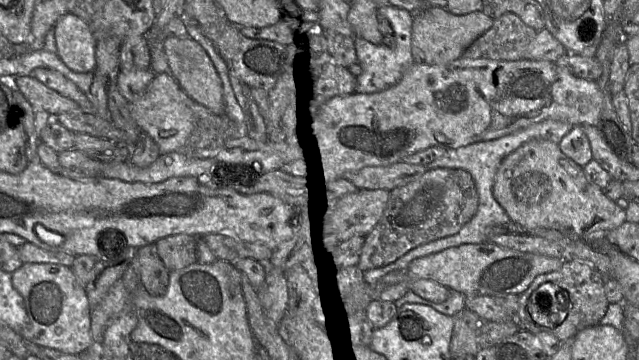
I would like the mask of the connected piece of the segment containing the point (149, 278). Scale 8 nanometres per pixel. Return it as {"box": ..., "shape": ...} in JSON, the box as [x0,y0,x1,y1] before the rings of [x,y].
{"box":[137,244,170,296],"shape":[[[154,244],[137,249],[141,286],[152,296],[163,295],[169,284],[170,271],[158,255]]]}

